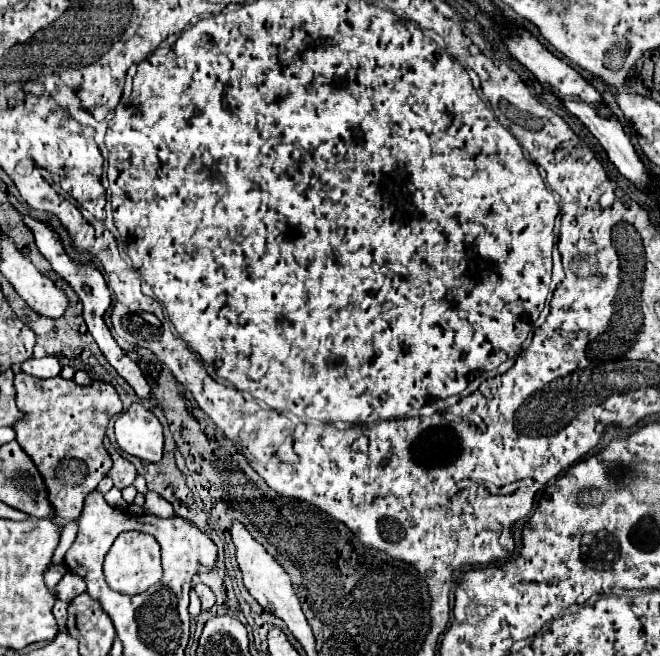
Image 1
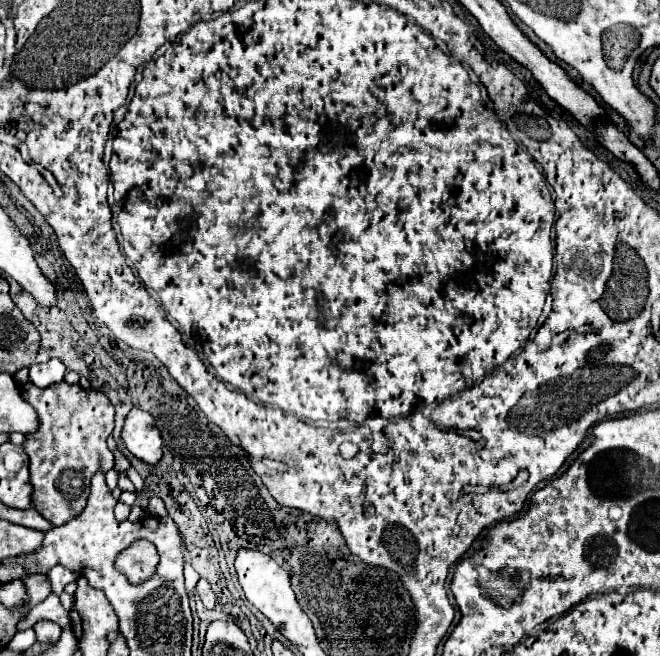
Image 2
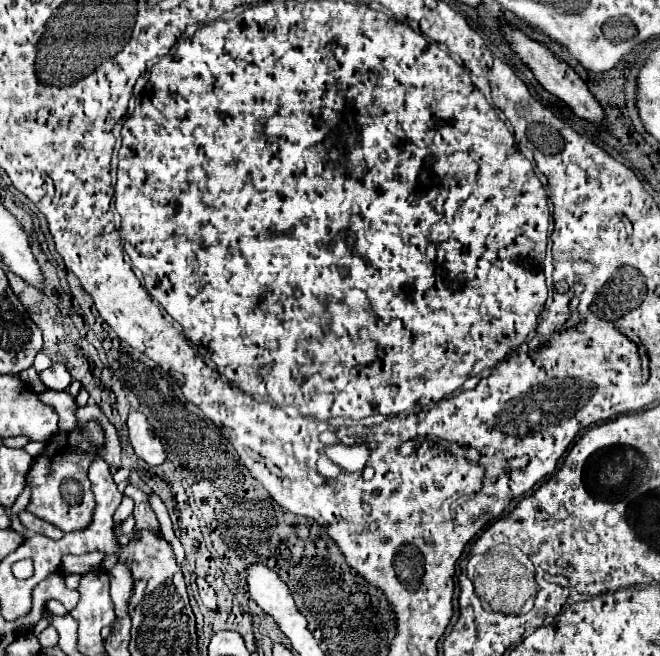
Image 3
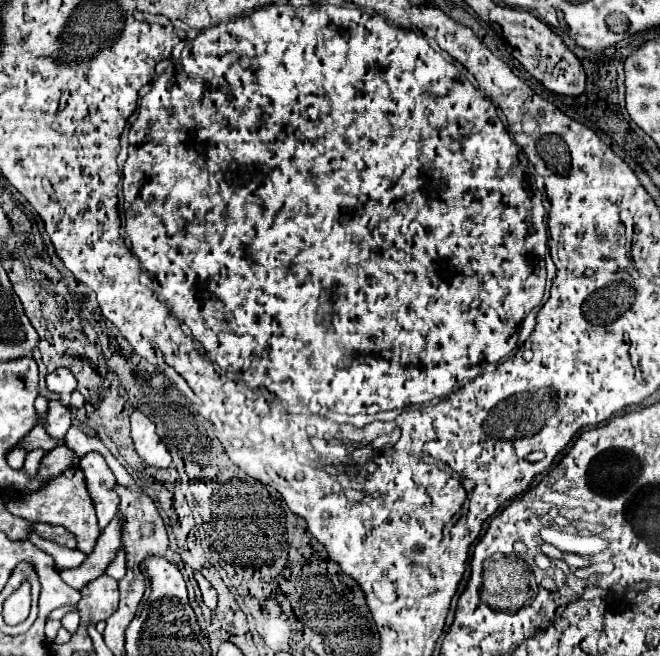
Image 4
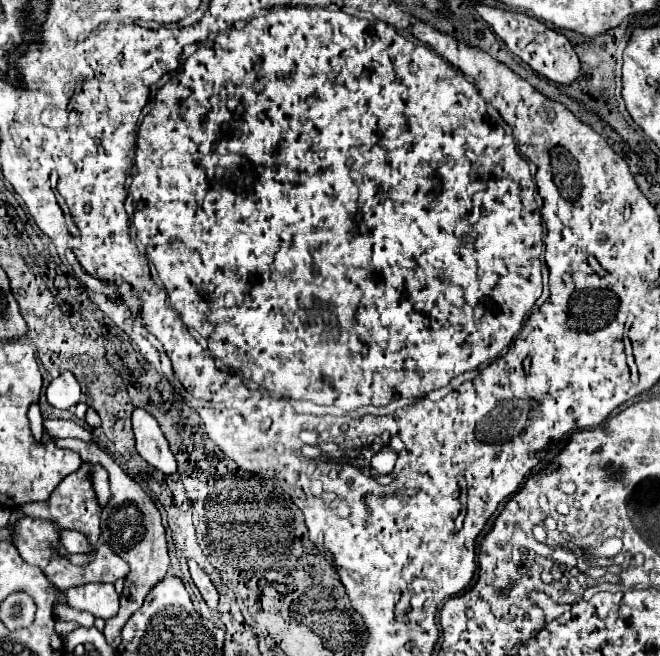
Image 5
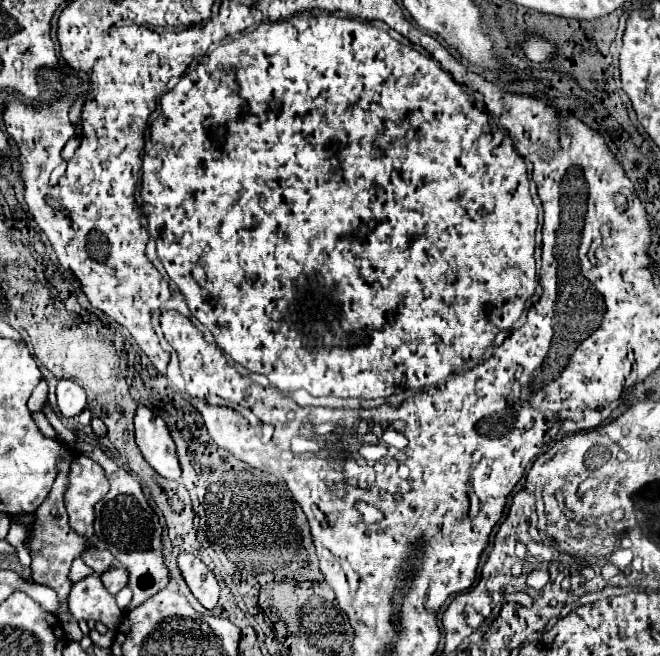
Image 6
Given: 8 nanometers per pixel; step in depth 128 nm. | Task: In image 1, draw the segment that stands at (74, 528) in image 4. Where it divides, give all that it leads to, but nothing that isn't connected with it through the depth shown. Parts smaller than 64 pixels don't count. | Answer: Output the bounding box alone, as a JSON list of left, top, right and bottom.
[14,372,122,526]

